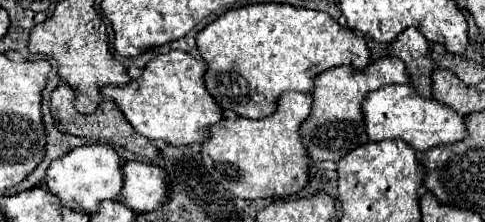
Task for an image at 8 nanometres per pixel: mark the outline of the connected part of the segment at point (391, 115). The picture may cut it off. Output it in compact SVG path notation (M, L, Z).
M390 85L376 89L366 95L362 103L364 115L364 129L370 141L384 141L384 139L400 139L408 143L416 151L428 151L438 145L456 143L466 137L464 117L456 115L452 107L442 105L434 99L420 97L410 85Z

